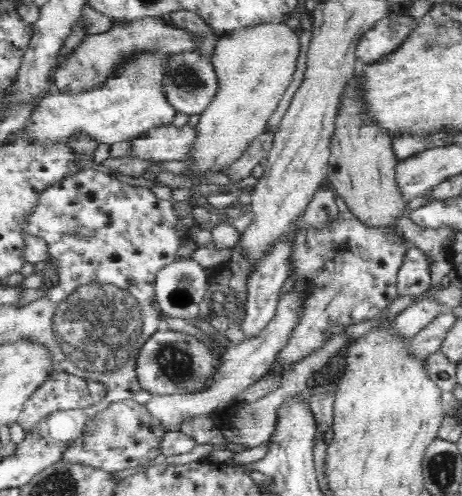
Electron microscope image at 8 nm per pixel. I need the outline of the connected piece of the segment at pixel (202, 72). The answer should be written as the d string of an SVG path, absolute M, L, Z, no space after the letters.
M200 51L170 54L166 84L166 94L168 94L171 105L174 105L174 108L180 113L188 116L204 113L216 97L219 88L214 66L209 57Z

